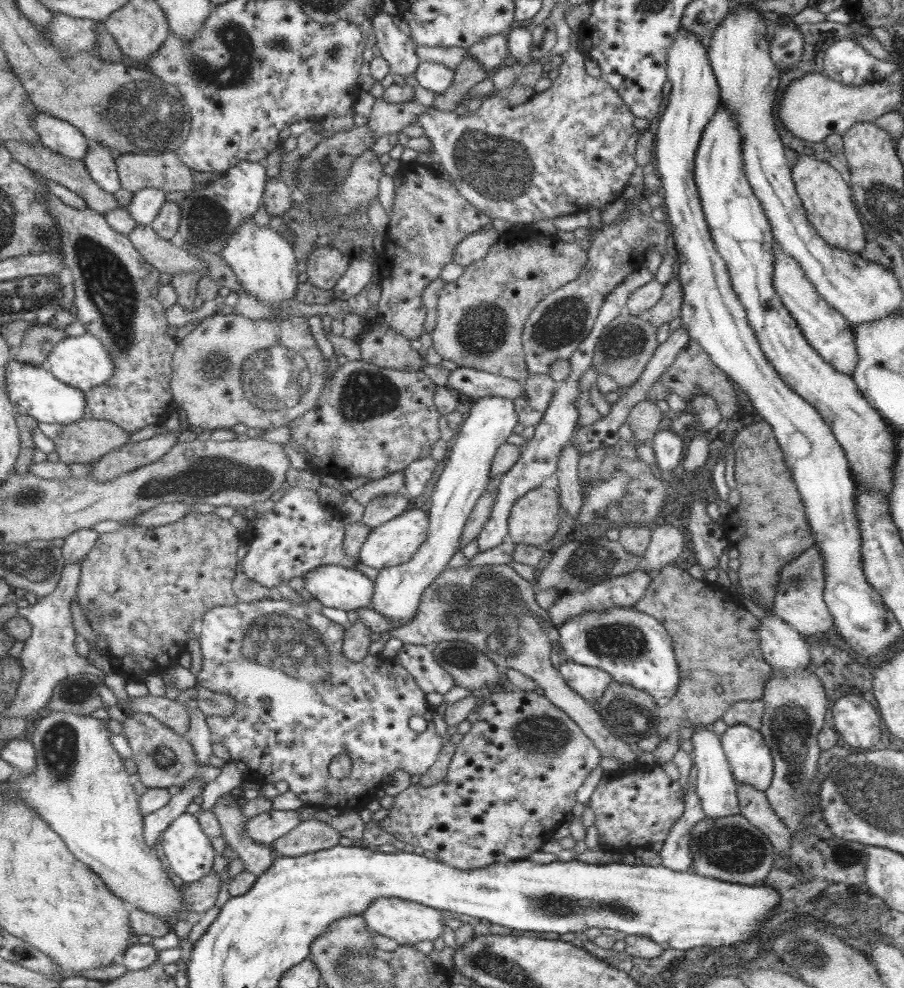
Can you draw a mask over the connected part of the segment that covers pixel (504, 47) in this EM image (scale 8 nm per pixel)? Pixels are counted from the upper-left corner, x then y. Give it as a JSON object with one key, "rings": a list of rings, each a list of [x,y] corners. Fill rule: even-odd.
{"rings":[[[506,33],[497,34],[471,44],[465,50],[465,54],[473,56],[482,65],[487,74],[493,73],[496,69],[506,65],[503,62],[510,57]]]}

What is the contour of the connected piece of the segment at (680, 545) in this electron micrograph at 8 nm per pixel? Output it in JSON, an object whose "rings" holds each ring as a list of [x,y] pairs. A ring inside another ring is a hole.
{"rings":[[[658,522],[651,532],[647,550],[642,555],[641,568],[656,574],[663,566],[672,564],[684,552],[684,533],[680,528]]]}

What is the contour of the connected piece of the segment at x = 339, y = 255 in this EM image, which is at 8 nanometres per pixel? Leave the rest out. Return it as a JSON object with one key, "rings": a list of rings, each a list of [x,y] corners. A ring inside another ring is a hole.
{"rings":[[[330,246],[317,248],[309,256],[304,279],[322,289],[333,289],[346,272],[351,257]]]}

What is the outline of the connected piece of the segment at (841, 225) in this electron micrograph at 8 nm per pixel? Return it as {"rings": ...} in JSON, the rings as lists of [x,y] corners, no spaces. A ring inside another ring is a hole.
{"rings":[[[820,155],[799,156],[793,163],[791,169],[791,179],[794,181],[796,192],[806,211],[807,219],[816,229],[816,232],[832,247],[841,248],[848,252],[861,253],[866,244],[866,235],[864,234],[864,221],[860,218],[857,206],[853,200],[852,189],[850,185],[842,179],[840,173],[826,161],[822,161]]]}

